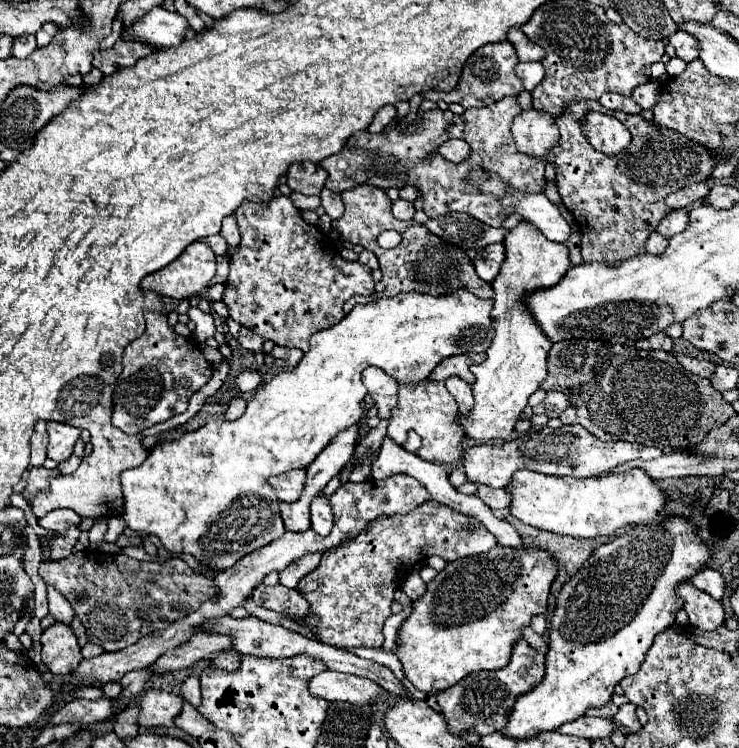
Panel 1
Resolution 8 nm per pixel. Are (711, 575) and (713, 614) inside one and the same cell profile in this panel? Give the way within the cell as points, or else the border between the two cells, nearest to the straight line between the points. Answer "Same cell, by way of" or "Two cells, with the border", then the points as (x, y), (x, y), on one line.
Two cells, with the border (690, 580), (691, 583), (693, 583), (694, 588), (701, 589), (702, 592), (709, 593), (711, 597), (720, 600)

